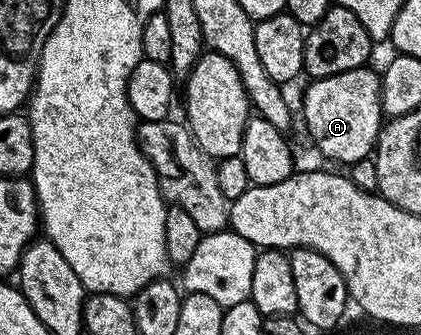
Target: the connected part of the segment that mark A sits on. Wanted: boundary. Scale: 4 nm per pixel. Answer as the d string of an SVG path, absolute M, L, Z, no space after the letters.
M366 66L313 80L305 92L305 101L301 104L305 111L305 128L314 146L329 160L352 166L374 151L383 127L383 113L381 77L371 69Z

